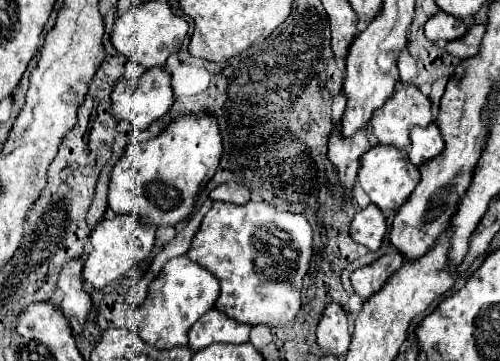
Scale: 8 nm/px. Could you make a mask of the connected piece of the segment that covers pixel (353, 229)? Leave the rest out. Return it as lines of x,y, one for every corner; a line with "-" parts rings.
369,205
355,213
349,227
349,237
355,243
365,245
369,251
377,251
381,247
385,231
387,231
387,223
383,213
377,207

